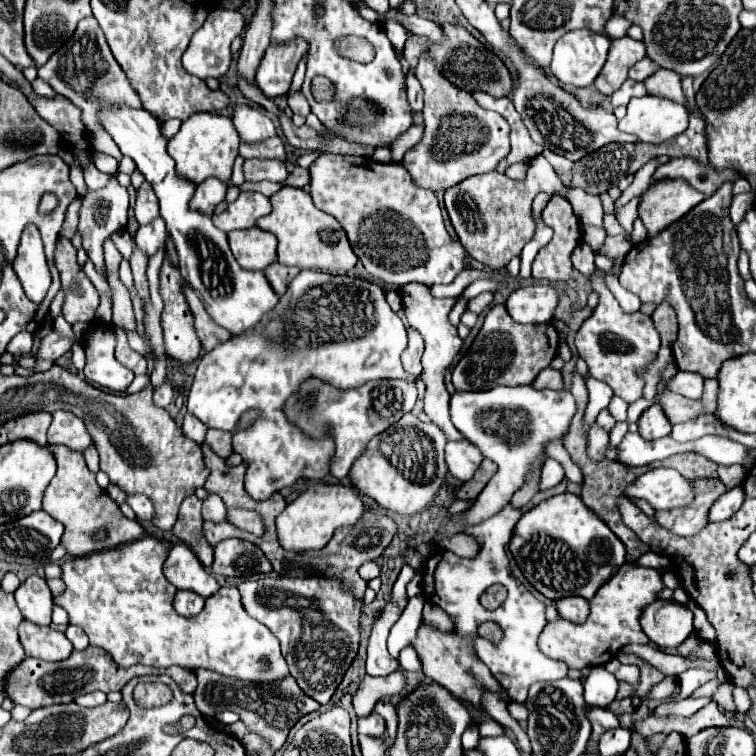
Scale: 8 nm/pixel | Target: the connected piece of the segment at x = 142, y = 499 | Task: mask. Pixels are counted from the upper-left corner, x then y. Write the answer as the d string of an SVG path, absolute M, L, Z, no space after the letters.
M128 494L128 500L126 500L128 504L130 504L130 508L136 512L136 518L140 520L140 522L152 522L154 520L154 516L156 516L156 512L154 512L154 504L150 502L150 498L148 496L142 496L142 494L138 494L138 496L132 496L132 494Z

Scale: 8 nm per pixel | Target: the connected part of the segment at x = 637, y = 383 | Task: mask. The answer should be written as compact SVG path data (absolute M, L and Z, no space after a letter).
M600 270L592 278L592 288L594 288L594 292L600 294L600 302L594 308L592 316L586 318L584 324L576 332L576 336L574 336L576 350L578 350L580 358L588 364L588 374L592 378L606 382L614 390L616 396L620 396L622 400L632 404L644 396L642 370L646 370L656 360L658 348L660 348L660 336L658 336L650 316L646 316L642 312L626 314L620 308L618 300L612 296L612 292L600 282Z

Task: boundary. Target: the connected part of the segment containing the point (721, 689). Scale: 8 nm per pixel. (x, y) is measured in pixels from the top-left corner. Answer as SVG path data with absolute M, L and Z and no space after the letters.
M722 684L718 686L718 690L710 696L714 702L718 702L718 706L722 706L728 712L736 712L736 706L732 702L732 684Z

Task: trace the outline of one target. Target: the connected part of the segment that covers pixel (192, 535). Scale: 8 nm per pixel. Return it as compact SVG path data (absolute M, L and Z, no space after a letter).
M194 494L188 496L180 506L178 520L172 528L172 534L180 542L188 544L194 550L194 554L204 564L204 568L210 568L210 564L214 560L214 548L210 544L206 544L206 538L204 538L204 532L202 532L204 518L200 514L200 508L202 508L202 500L196 498Z

